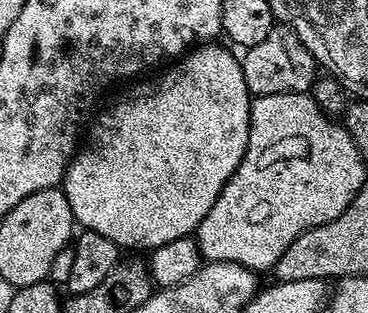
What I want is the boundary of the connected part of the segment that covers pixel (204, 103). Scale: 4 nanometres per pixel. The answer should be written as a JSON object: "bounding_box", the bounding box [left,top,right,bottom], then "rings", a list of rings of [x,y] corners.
{"bounding_box":[62,44,252,252],"rings":[[[220,44],[197,45],[179,60],[173,61],[167,67],[169,70],[161,78],[156,78],[153,82],[137,81],[135,83],[137,86],[129,94],[122,95],[109,110],[102,111],[103,109],[101,109],[95,115],[95,118],[97,117],[96,123],[94,123],[94,118],[91,123],[91,126],[93,125],[92,131],[90,131],[90,126],[86,134],[86,141],[77,149],[75,156],[72,157],[72,162],[64,174],[62,183],[64,195],[70,204],[72,217],[79,225],[81,222],[81,227],[84,230],[93,230],[98,232],[98,236],[106,236],[106,240],[114,240],[114,244],[125,251],[145,250],[145,252],[156,250],[162,244],[170,244],[170,240],[195,235],[197,228],[200,227],[202,220],[206,216],[206,212],[210,212],[210,208],[214,208],[214,200],[218,200],[218,192],[222,192],[226,180],[230,180],[230,176],[234,176],[234,172],[246,152],[250,108],[252,107],[252,98],[246,88],[246,76],[244,75],[241,59],[237,55],[235,58],[231,54],[233,51],[227,45],[224,45],[225,47],[216,45]]]}

